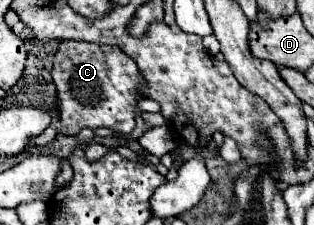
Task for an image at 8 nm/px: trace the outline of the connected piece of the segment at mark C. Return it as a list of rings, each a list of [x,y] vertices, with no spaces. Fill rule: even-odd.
[[[62,41],[54,57],[52,79],[58,91],[62,135],[76,135],[84,127],[108,127],[120,133],[130,133],[136,125],[136,115],[142,113],[138,103],[142,99],[140,89],[144,87],[144,77],[134,59],[120,47]]]

